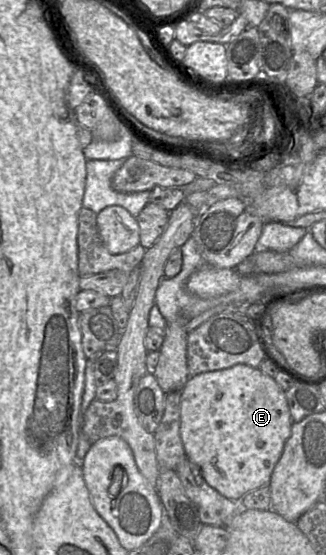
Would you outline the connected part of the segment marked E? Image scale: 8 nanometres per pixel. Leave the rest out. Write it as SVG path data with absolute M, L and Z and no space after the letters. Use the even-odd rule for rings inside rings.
M236 364L230 368L217 371L200 373L189 377L185 386L181 390L181 412L180 412L180 436L188 460L200 470L206 483L215 489L225 498L239 503L239 501L249 492L252 492L265 485L269 486L272 471L280 459L285 442L291 435L292 418L290 415L285 391L270 377L260 371L245 364Z

